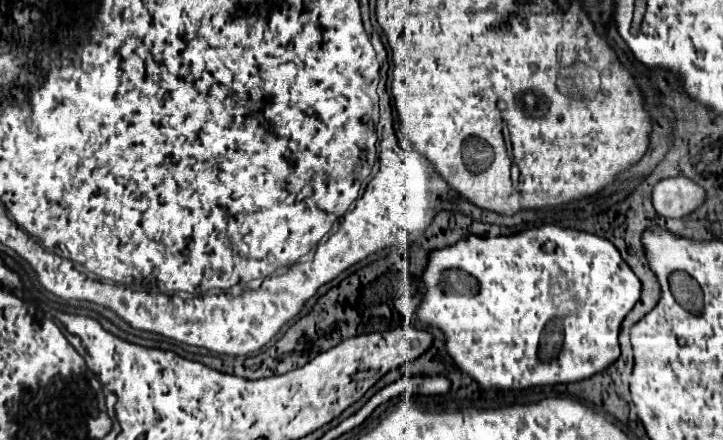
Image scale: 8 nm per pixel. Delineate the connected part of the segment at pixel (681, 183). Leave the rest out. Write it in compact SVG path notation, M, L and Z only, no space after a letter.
M668 177L654 185L652 203L662 217L682 217L692 213L706 193L688 177Z

